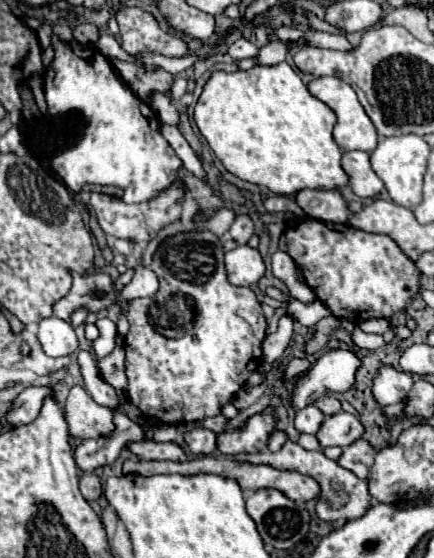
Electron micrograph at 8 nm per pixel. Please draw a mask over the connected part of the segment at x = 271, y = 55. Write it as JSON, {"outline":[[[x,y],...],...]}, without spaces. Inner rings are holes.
{"outline":[[[274,40],[270,44],[266,44],[264,48],[260,48],[258,56],[256,56],[256,62],[258,66],[274,66],[274,64],[280,64],[288,50],[294,46],[294,42],[280,42],[280,40]]]}

